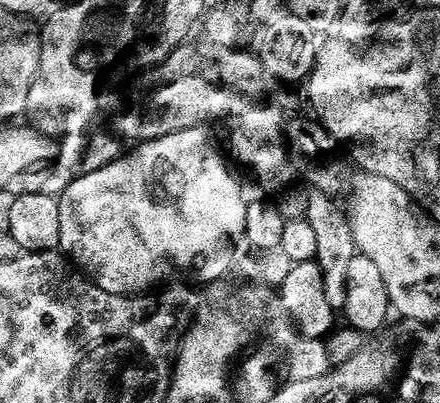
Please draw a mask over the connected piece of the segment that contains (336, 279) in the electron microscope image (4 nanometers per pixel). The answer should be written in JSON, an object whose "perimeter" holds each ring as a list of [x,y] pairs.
{"perimeter":[[[302,187],[284,194],[283,200],[281,199],[283,214],[287,218],[302,218],[303,221],[309,222],[317,238],[317,254],[314,261],[321,270],[321,282],[325,282],[325,299],[331,308],[342,310],[345,306],[345,274],[349,261],[357,254],[351,223],[347,220],[347,212],[339,209],[335,205],[338,203],[332,197],[313,187]]]}

